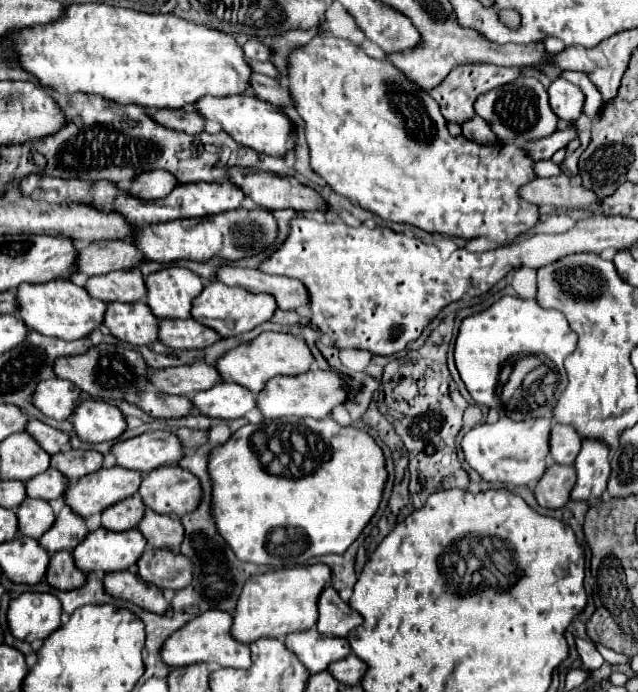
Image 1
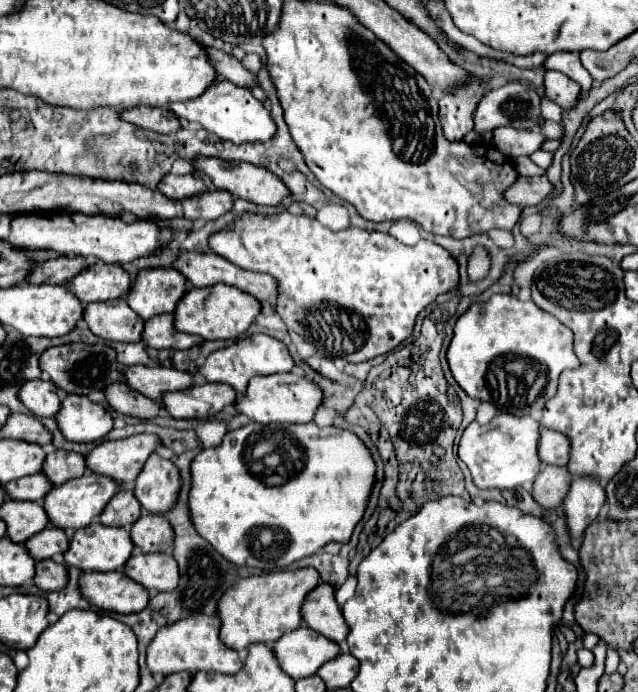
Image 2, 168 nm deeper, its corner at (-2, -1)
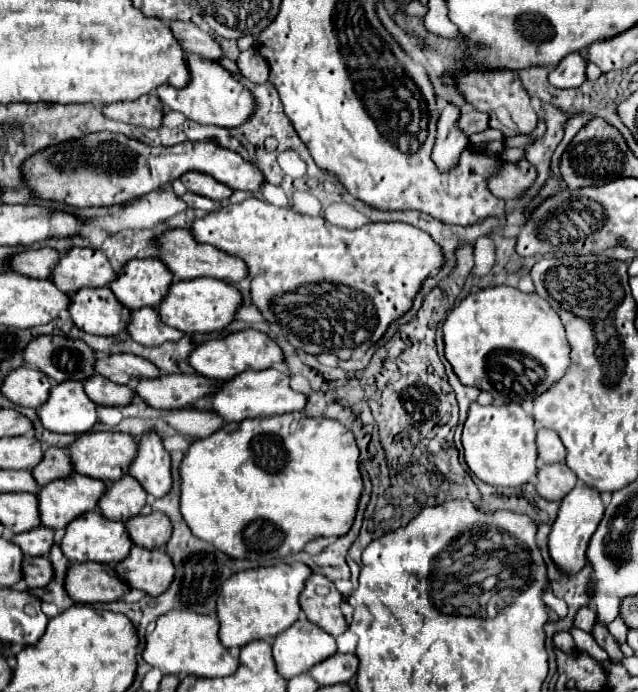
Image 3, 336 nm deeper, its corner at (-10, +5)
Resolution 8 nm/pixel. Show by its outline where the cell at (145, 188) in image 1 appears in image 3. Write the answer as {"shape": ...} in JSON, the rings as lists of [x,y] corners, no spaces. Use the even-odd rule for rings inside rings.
{"shape":[[[187,172],[181,176],[181,182],[189,192],[211,198],[213,202],[223,202],[233,194],[231,188],[219,184],[217,180],[211,180],[211,176],[203,176],[201,172]]]}

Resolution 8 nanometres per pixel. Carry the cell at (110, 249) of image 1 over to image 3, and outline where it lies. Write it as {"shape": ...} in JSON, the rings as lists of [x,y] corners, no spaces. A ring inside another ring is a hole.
{"shape":[[[39,248],[39,250],[23,250],[11,254],[3,264],[29,278],[51,278],[51,268],[59,260],[59,252],[53,248]]]}

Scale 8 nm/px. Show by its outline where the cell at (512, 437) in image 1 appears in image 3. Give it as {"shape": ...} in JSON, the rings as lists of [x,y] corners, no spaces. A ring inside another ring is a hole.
{"shape":[[[473,402],[463,426],[463,450],[469,470],[491,486],[521,486],[537,474],[533,418],[519,404],[481,406]]]}

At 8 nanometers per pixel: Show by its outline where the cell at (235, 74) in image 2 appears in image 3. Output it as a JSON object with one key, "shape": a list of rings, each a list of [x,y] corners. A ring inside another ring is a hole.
{"shape":[[[169,22],[169,28],[185,52],[193,52],[209,60],[217,60],[221,56],[221,48],[213,36],[209,32],[203,32],[193,22]]]}

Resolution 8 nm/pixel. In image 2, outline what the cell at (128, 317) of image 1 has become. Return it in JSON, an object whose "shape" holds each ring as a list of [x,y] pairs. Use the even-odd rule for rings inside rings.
{"shape":[[[125,298],[87,304],[85,322],[95,336],[111,342],[139,342],[145,320],[131,310]]]}

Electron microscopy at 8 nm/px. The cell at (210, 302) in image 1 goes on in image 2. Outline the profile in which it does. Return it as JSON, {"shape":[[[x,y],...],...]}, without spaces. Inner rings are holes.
{"shape":[[[227,284],[209,288],[189,288],[175,310],[175,328],[187,334],[197,334],[205,340],[235,340],[255,322],[261,314],[261,302],[243,290]]]}

